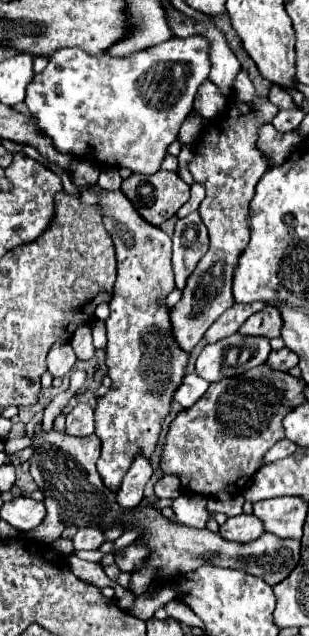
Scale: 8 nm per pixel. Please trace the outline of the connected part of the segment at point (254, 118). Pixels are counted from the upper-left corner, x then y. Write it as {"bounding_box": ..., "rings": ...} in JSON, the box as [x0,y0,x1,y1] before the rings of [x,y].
{"bounding_box":[171,70,279,352],"rings":[[[241,70],[233,80],[225,110],[205,122],[195,142],[195,156],[187,164],[187,168],[193,178],[201,186],[205,186],[207,192],[205,200],[199,206],[199,216],[209,230],[209,250],[199,260],[195,272],[189,276],[187,286],[183,288],[181,302],[171,310],[175,340],[185,352],[191,352],[193,346],[203,338],[205,330],[217,320],[217,316],[233,304],[231,280],[235,274],[235,260],[239,260],[239,252],[243,252],[243,248],[247,246],[251,230],[249,202],[253,200],[255,184],[269,168],[267,156],[263,156],[257,148],[259,128],[271,122],[277,112],[279,108],[261,98],[247,72]]]}

